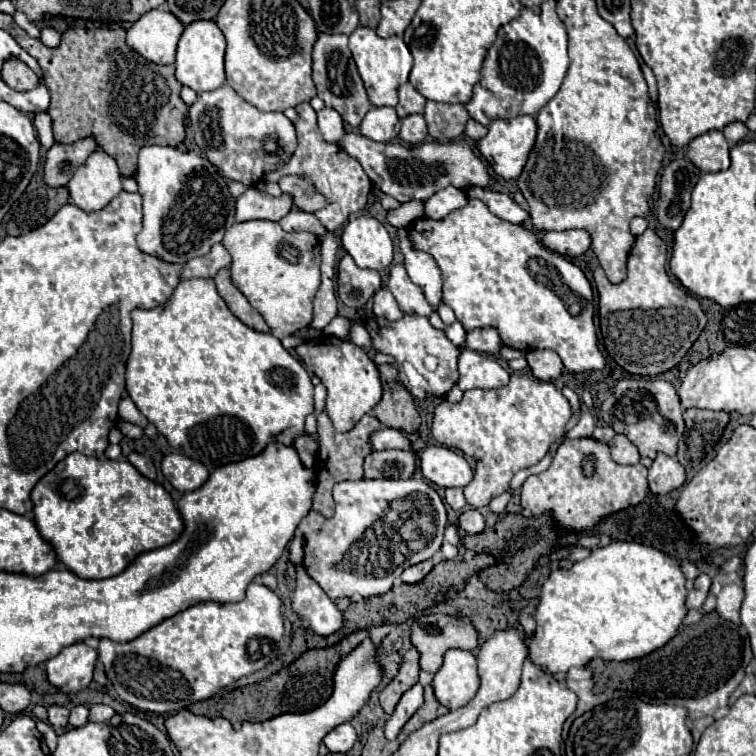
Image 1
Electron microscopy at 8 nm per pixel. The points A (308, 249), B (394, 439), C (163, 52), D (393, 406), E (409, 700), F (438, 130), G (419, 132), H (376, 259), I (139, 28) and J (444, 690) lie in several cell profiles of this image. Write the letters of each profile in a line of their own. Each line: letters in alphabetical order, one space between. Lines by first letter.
A
B
C I
D
E
F
G
H
J

